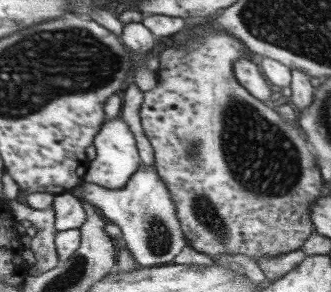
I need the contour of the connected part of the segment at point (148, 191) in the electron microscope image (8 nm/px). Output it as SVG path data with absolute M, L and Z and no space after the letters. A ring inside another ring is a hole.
M142 165L124 189L106 189L86 181L82 187L82 198L99 208L108 221L121 228L127 249L141 267L173 264L176 256L188 246L189 241L176 215L176 203L156 165Z

